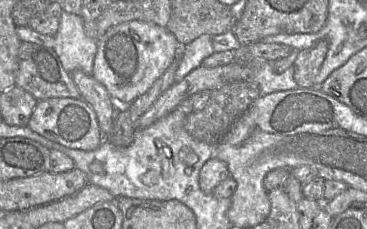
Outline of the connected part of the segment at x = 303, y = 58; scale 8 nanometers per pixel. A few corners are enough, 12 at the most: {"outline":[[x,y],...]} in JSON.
{"outline":[[318,41],[297,51],[294,79],[300,88],[312,88],[329,44]]}

